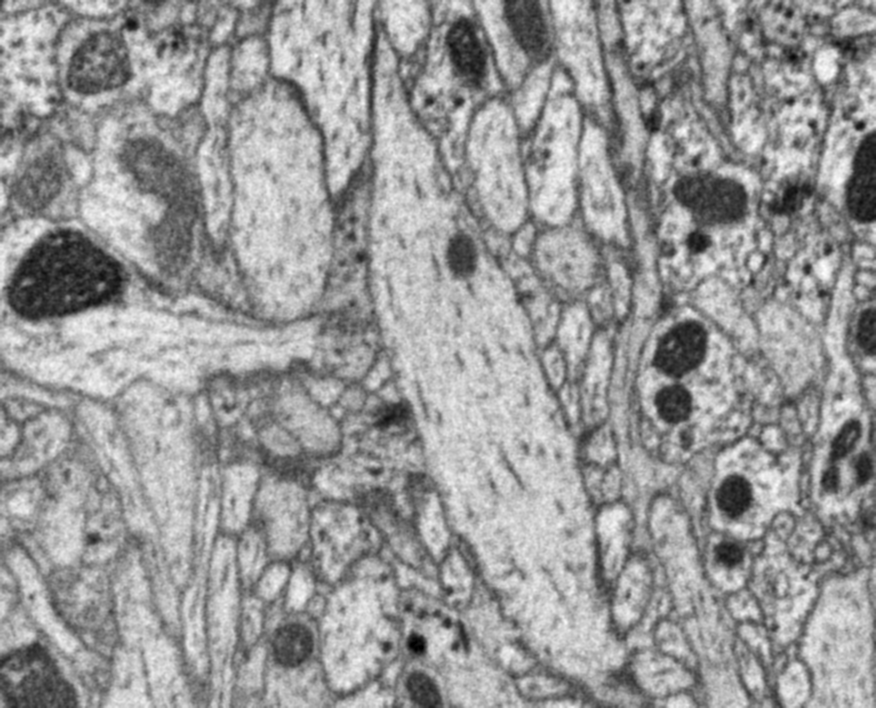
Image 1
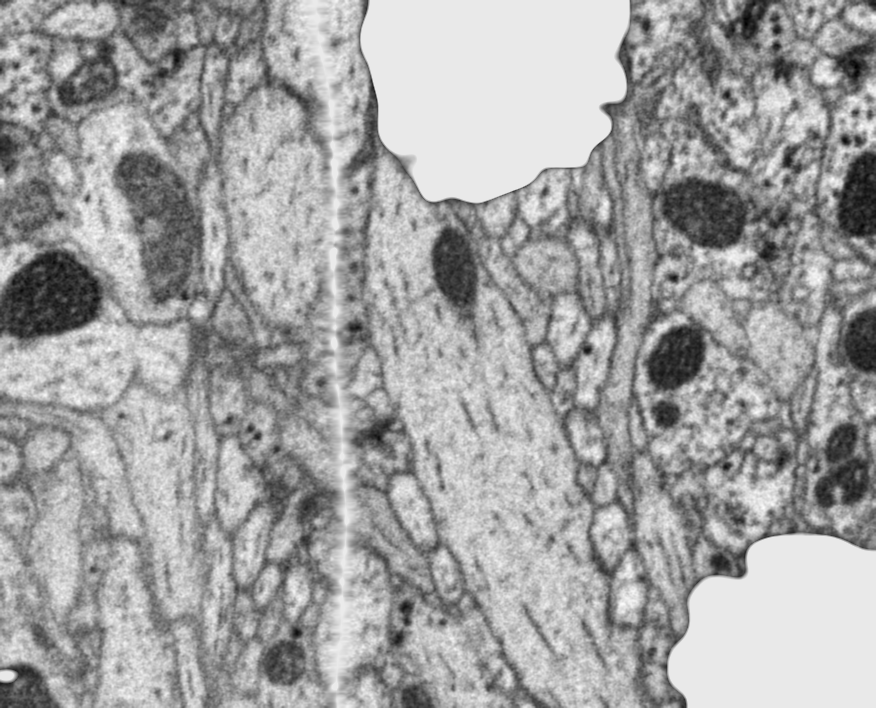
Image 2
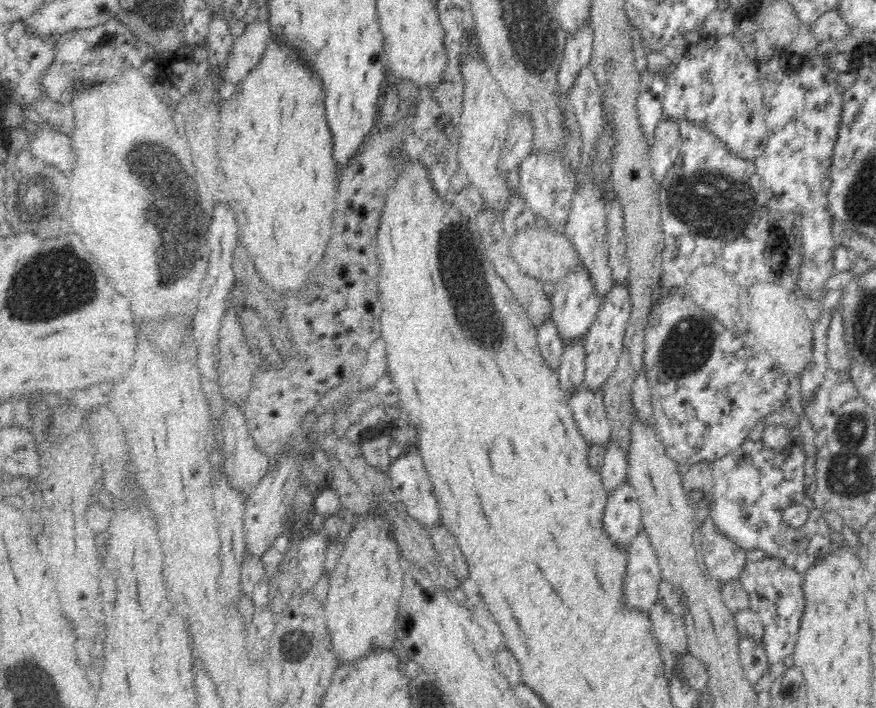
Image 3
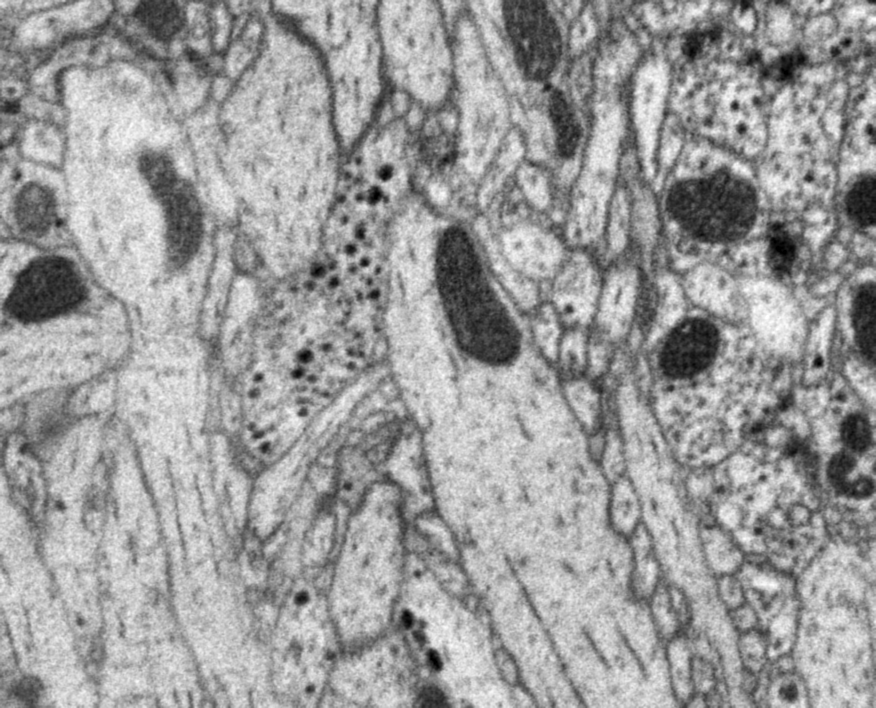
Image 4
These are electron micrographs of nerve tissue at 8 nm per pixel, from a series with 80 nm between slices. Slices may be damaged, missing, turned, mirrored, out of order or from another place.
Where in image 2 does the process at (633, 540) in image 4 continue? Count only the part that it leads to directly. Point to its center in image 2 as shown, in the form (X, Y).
(629, 592)

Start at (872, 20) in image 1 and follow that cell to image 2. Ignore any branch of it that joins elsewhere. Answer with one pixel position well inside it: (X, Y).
(836, 39)

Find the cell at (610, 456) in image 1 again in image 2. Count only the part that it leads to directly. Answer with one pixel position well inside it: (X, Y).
(582, 427)

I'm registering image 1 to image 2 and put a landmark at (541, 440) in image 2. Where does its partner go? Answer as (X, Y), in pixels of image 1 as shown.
(549, 431)

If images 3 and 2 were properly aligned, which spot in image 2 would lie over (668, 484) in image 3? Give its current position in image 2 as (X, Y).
(660, 494)

